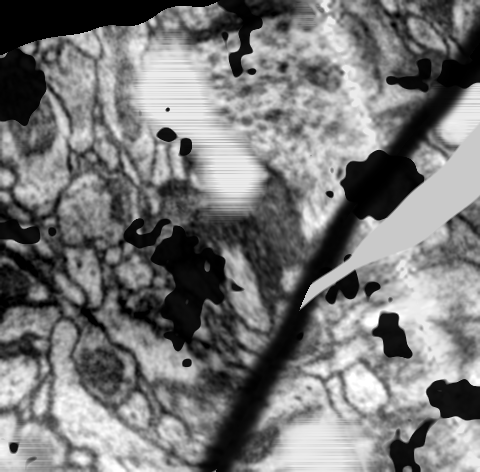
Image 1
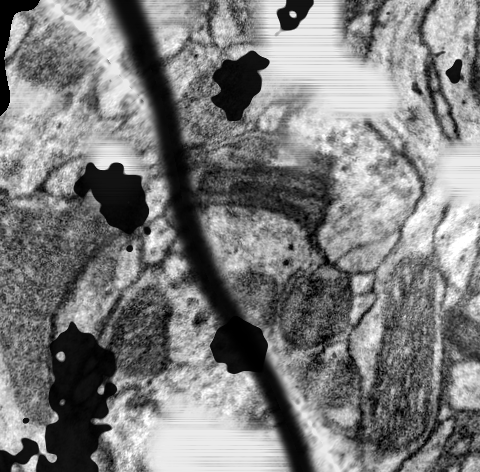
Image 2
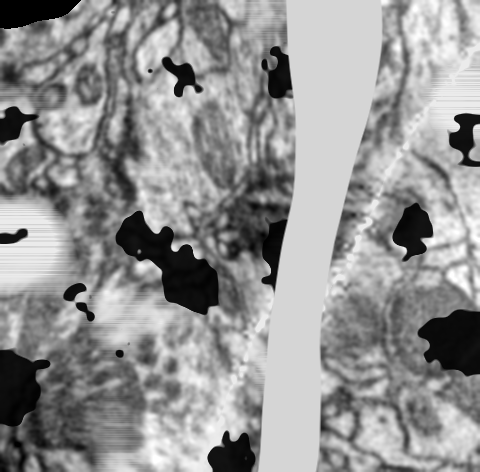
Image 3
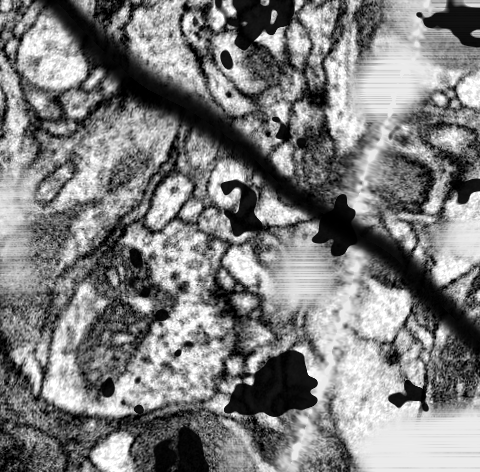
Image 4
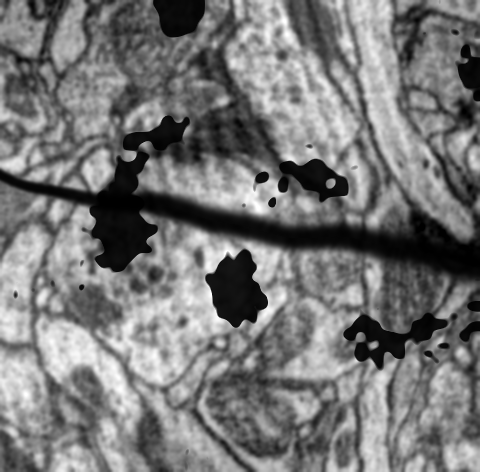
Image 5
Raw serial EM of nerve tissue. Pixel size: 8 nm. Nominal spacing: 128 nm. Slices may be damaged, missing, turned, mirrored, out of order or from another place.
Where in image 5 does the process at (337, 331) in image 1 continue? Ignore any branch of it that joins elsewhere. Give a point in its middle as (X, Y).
(328, 256)

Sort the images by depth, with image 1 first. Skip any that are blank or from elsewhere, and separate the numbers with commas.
1, 5, 2, 3, 4

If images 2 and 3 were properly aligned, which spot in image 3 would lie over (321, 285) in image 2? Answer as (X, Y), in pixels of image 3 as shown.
(426, 283)

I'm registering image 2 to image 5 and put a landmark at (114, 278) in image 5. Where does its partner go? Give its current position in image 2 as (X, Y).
(195, 340)

